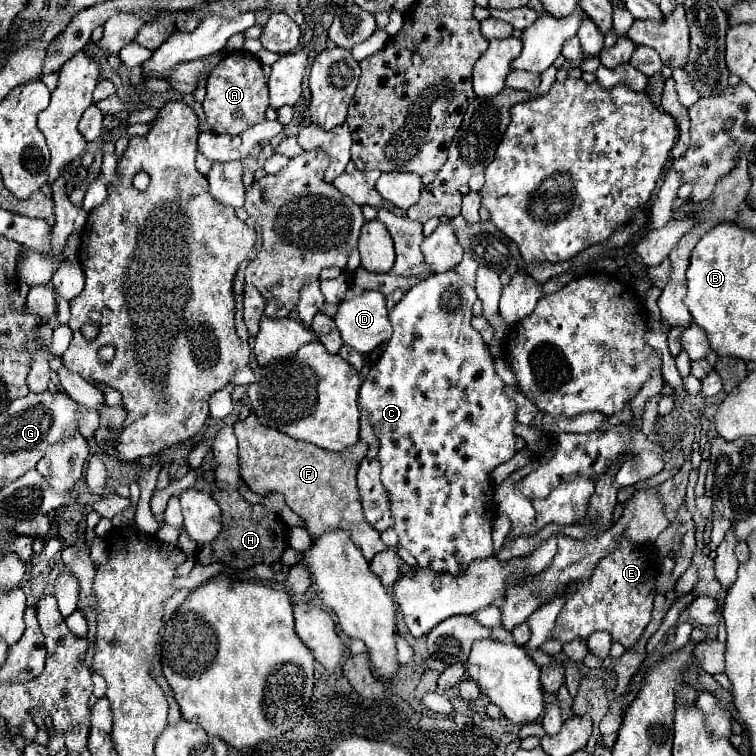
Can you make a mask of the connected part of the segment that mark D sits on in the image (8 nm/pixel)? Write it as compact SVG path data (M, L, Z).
M363 291L351 301L343 301L335 315L343 343L361 353L373 351L391 337L385 295L381 291Z

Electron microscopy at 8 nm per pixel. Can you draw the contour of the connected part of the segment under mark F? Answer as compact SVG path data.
M255 413L239 419L233 429L239 441L241 477L247 487L257 495L265 495L271 491L283 493L287 505L305 521L305 529L309 531L311 539L339 527L351 531L353 541L361 547L367 561L371 561L381 549L387 549L387 545L379 537L379 531L375 531L365 521L361 513L361 501L357 497L355 475L357 465L367 455L367 443L359 441L357 445L341 453L325 451L313 443L293 439L279 429L261 425Z

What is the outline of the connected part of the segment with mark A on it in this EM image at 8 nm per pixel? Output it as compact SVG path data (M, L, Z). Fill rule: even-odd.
M245 49L227 53L207 79L207 97L203 101L203 109L211 131L239 135L241 131L265 121L267 107L269 107L267 77L263 73L259 59Z

